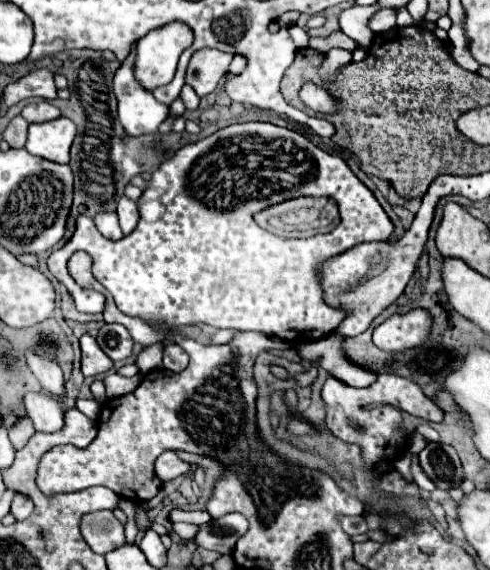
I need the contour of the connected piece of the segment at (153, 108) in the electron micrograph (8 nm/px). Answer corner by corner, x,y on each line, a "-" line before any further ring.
135,47
113,79
115,95
119,99
119,121
129,135
155,133
155,129
169,117
169,107
159,103
151,93
139,87
131,71
133,61

